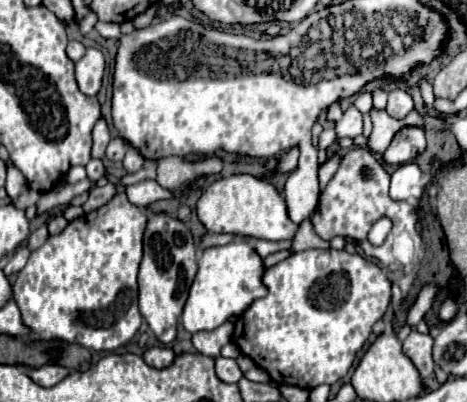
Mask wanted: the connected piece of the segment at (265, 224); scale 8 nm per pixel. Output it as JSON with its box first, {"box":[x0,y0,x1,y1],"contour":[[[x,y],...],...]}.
{"box":[196,174,298,240],"contour":[[[232,174],[212,182],[196,204],[196,214],[208,232],[232,232],[264,240],[292,240],[298,226],[286,214],[286,202],[278,190],[252,174]]]}

